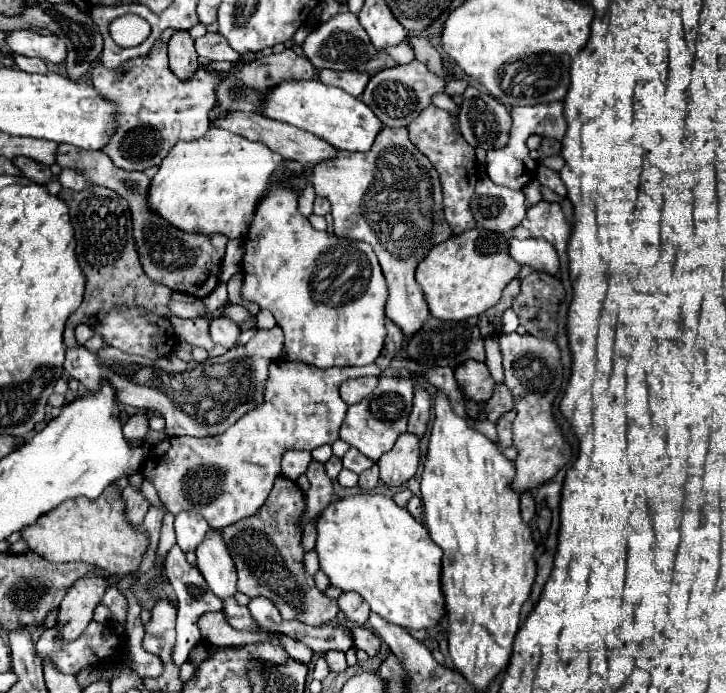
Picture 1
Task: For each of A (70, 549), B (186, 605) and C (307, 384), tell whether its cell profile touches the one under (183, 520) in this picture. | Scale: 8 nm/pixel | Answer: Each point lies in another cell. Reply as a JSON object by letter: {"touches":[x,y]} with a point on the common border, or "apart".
{"A":"apart","B":{"touches":[180,548]},"C":{"touches":[198,513]}}

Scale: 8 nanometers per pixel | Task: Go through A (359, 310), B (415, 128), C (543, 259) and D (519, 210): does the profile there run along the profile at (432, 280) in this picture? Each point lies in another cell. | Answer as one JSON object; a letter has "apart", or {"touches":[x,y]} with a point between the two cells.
{"A":"apart","B":{"touches":[463,231]},"C":{"touches":[511,255]},"D":{"touches":[491,230]}}

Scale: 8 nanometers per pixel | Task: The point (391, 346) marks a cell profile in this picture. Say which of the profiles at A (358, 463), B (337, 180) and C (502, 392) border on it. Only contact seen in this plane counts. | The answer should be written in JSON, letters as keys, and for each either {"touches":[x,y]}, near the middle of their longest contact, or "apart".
{"A":"apart","B":{"touches":[396,326]},"C":"apart"}

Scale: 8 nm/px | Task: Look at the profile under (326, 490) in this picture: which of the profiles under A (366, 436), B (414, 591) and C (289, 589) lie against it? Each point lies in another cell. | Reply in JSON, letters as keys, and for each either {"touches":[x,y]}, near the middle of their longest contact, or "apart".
{"A":"apart","B":{"touches":[326,506]},"C":{"touches":[304,510]}}

